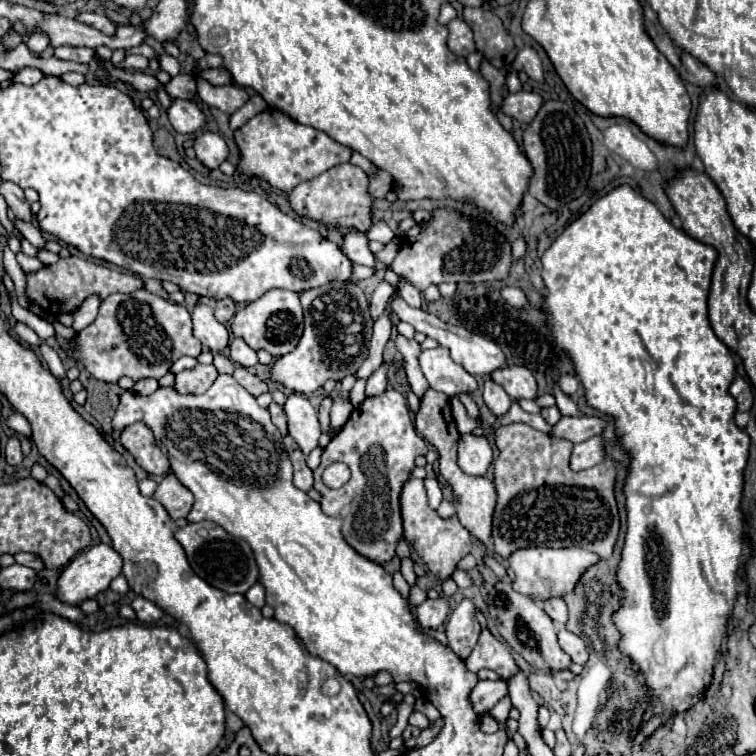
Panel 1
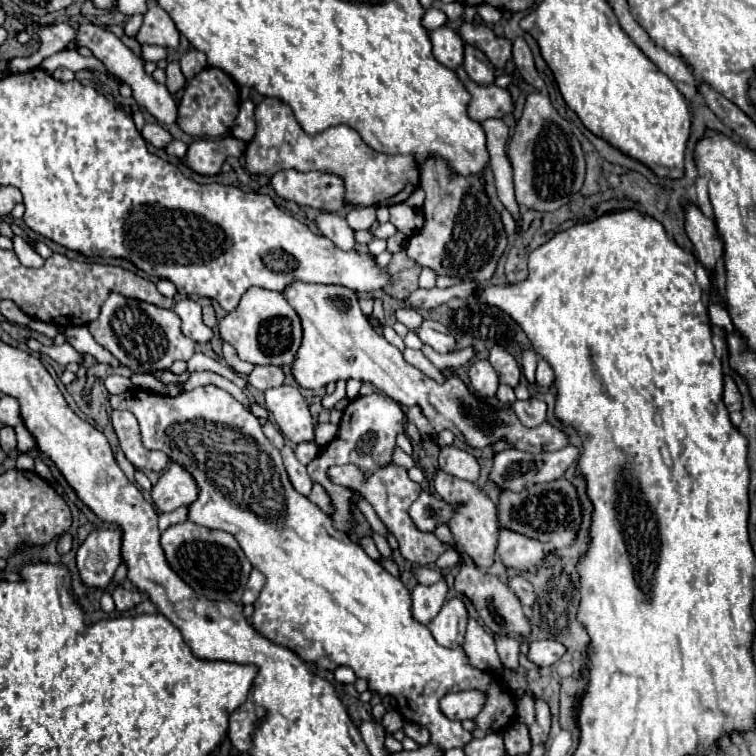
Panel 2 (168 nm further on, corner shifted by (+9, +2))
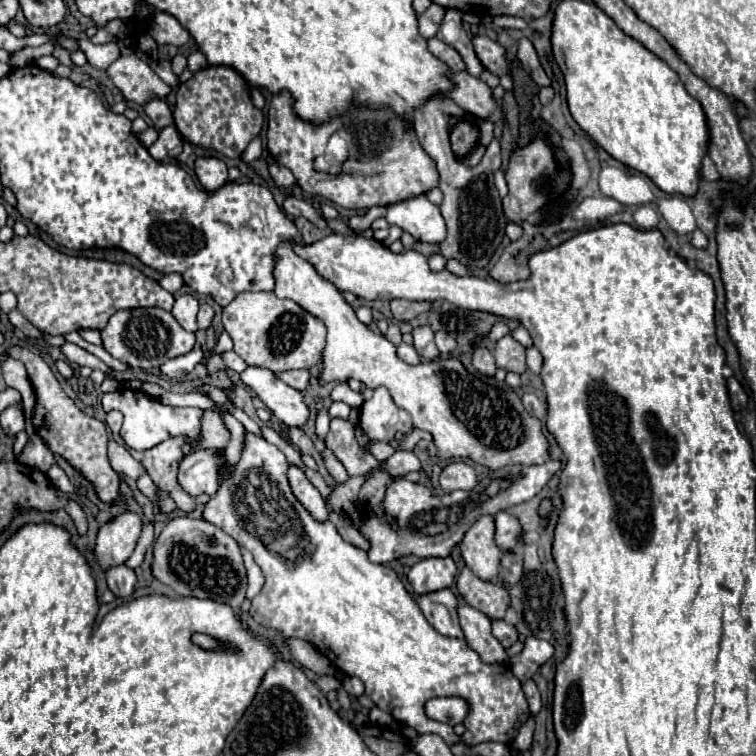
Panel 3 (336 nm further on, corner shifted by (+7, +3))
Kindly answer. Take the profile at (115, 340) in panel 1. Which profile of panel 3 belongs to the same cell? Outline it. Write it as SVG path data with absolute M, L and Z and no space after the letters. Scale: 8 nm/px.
M161 308L119 310L109 318L109 324L101 332L101 338L103 338L103 348L113 358L125 362L131 368L141 368L141 370L157 368L171 358L187 354L195 344L195 334L183 330L171 312Z

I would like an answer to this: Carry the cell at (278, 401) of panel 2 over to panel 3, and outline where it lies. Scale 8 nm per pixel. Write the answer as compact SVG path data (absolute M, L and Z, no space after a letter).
M247 366L239 376L285 426L301 428L307 422L309 408L305 406L301 392L279 380L275 372L263 366Z

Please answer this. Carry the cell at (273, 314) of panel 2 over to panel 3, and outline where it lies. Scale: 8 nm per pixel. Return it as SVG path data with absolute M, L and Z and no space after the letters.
M241 292L223 308L223 326L233 338L233 350L251 366L267 366L275 374L293 368L313 368L325 348L325 324L305 312L293 300L281 300L275 292Z

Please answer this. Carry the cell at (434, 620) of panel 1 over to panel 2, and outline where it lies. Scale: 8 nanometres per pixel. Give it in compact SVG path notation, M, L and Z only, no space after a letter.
M445 579L425 587L425 585L417 585L411 593L411 611L413 611L413 617L427 625L431 623L431 619L439 613L439 609L443 607L445 603L445 597L447 597L447 585L445 585Z

